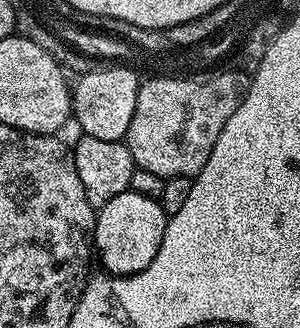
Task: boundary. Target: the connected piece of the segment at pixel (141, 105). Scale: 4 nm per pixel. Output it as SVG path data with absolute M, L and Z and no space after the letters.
M224 76L221 80L204 80L208 78L197 78L194 81L182 80L156 80L156 83L143 84L141 83L138 90L138 102L134 106L134 118L130 118L130 130L126 137L126 143L130 154L132 155L133 165L142 170L150 170L150 174L158 174L162 179L169 180L170 178L182 178L183 176L194 178L202 170L202 166L206 166L206 158L210 158L210 150L214 150L214 142L218 142L218 134L222 134L222 126L226 126L226 122L230 122L230 114L234 114L236 105L242 99L242 92L236 89L236 84L230 77Z

